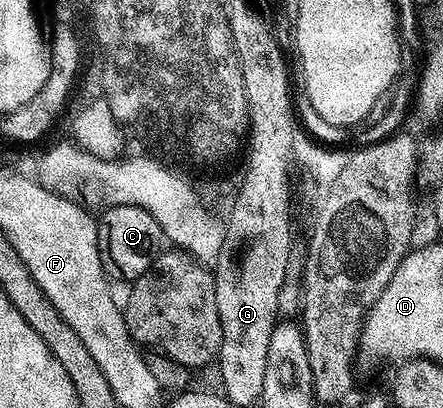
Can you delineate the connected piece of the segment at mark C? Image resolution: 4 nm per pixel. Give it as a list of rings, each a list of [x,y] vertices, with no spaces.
[[[112,206],[97,218],[97,244],[103,269],[112,279],[124,278],[127,284],[136,282],[155,263],[165,249],[161,224],[140,206]]]

